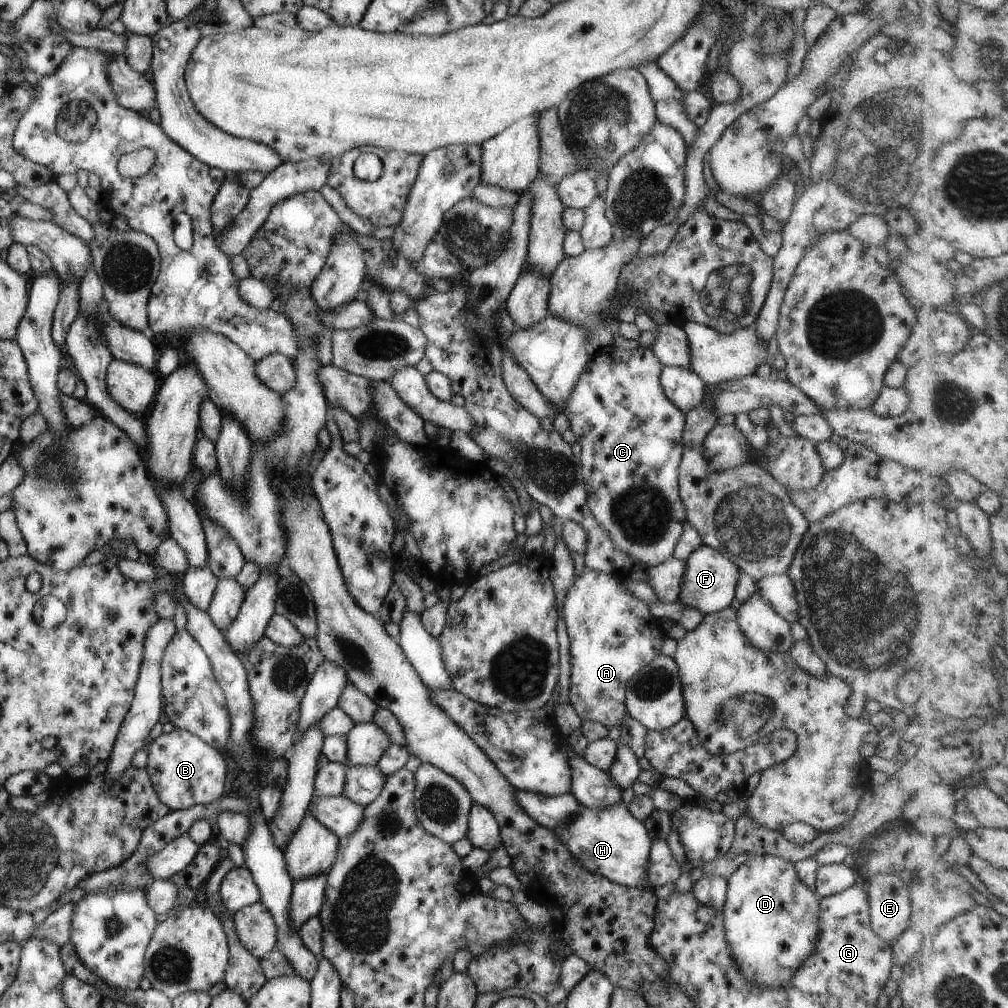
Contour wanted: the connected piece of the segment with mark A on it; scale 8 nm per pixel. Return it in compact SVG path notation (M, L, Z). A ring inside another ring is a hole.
M583 568L572 579L561 618L569 640L568 699L582 721L599 722L610 729L625 718L625 690L629 677L660 653L666 638L663 623L651 616L649 606L627 590L621 578Z

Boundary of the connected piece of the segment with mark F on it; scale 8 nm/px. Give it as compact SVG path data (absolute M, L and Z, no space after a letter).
M707 545L697 546L685 560L685 574L676 600L684 606L697 610L702 616L723 610L729 607L733 600L739 576L741 576L739 569L717 550Z

